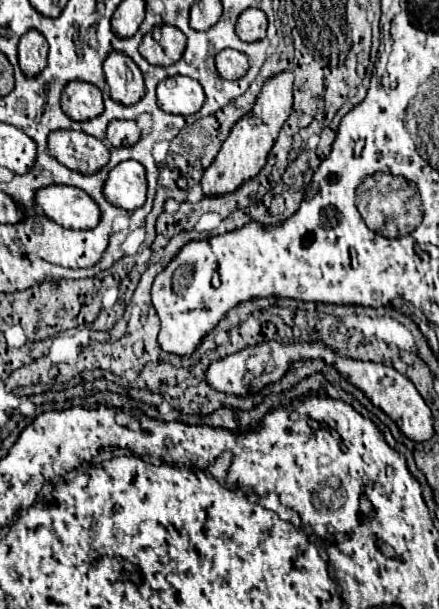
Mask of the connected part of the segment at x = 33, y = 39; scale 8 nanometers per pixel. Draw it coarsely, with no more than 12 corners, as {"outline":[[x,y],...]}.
{"outline":[[40,32],[20,38],[18,62],[24,76],[38,76],[48,64]]}

